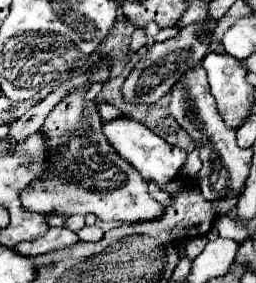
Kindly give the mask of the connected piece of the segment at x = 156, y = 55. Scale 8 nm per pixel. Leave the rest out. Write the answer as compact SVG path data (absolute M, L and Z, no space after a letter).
M195 23L191 27L183 27L183 31L179 31L177 37L163 41L163 43L155 43L151 49L147 49L147 53L135 63L133 71L121 85L123 101L135 103L135 105L155 103L171 89L171 85L175 83L175 79L179 79L179 75L185 75L189 69L199 65L199 59L203 59L203 55L209 51L209 47L207 47L207 43L201 43L195 39L195 27L199 27L199 23Z

